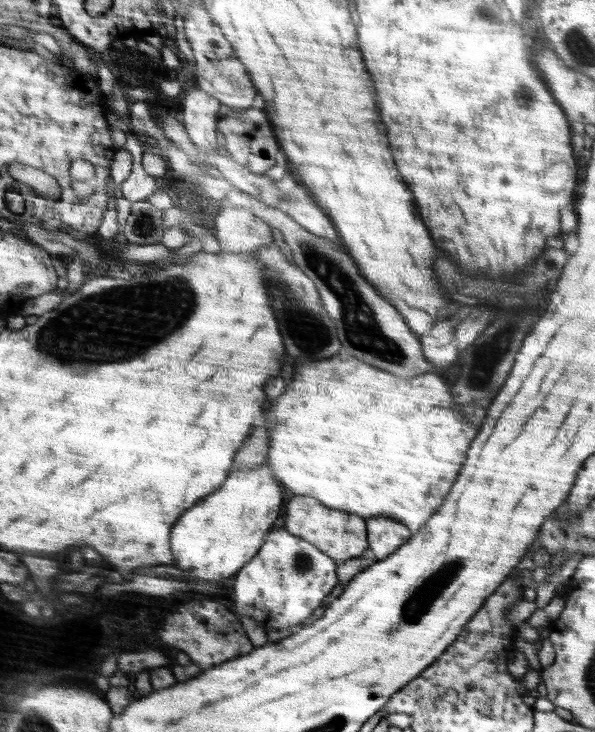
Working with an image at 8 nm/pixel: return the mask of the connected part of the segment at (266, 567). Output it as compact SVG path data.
M278 527L267 535L259 554L235 576L234 607L264 630L292 628L304 622L338 584L336 562L310 541Z

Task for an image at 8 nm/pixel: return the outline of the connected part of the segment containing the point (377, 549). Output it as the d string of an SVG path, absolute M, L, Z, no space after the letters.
M389 517L368 519L368 540L372 555L382 560L394 554L411 538L411 529Z

